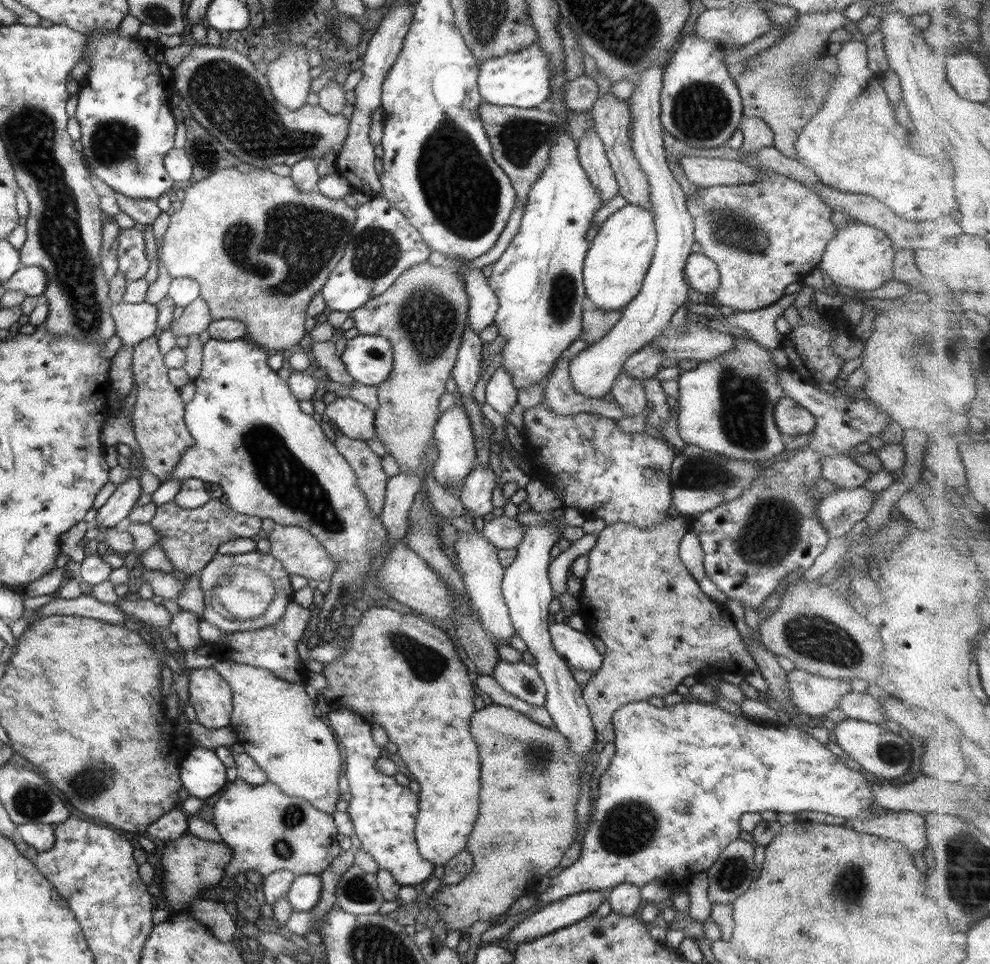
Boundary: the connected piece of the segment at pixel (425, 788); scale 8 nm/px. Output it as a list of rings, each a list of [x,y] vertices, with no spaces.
[[[366,607],[361,614],[361,621],[351,628],[351,636],[347,639],[343,638],[343,650],[341,656],[335,658],[333,662],[322,664],[321,675],[325,678],[327,686],[321,690],[322,696],[327,702],[327,706],[345,706],[345,709],[357,711],[357,715],[361,715],[361,720],[367,723],[379,724],[385,731],[387,740],[395,743],[397,747],[396,753],[399,755],[407,770],[413,775],[413,778],[419,784],[419,793],[417,793],[417,816],[415,820],[414,839],[419,854],[423,860],[427,860],[434,866],[444,865],[449,858],[455,856],[461,850],[464,850],[467,838],[473,823],[477,818],[479,806],[479,756],[476,742],[473,740],[469,732],[469,718],[475,712],[473,707],[473,697],[478,694],[478,691],[473,688],[473,678],[467,674],[466,666],[461,662],[456,648],[452,640],[441,630],[441,628],[434,626],[420,620],[414,612],[410,614],[401,615],[395,610],[385,607]]]

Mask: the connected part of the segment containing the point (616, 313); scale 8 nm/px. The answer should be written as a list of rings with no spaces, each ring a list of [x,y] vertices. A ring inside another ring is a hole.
[[[596,308],[581,312],[581,334],[577,338],[585,342],[585,347],[597,343],[621,318],[621,311],[622,309],[603,310],[603,308]]]

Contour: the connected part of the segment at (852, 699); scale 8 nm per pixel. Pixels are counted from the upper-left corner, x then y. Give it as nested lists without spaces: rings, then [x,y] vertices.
[[[850,690],[837,702],[837,708],[845,714],[847,719],[869,722],[876,725],[883,724],[886,720],[883,707],[879,701],[867,693],[853,692]]]

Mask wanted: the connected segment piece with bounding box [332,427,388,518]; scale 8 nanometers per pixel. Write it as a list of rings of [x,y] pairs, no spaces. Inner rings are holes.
[[[332,429],[335,435],[334,446],[353,470],[356,486],[363,494],[369,513],[380,518],[384,504],[384,488],[388,480],[381,469],[380,457],[373,453],[364,441],[351,439],[339,432],[339,429]]]

